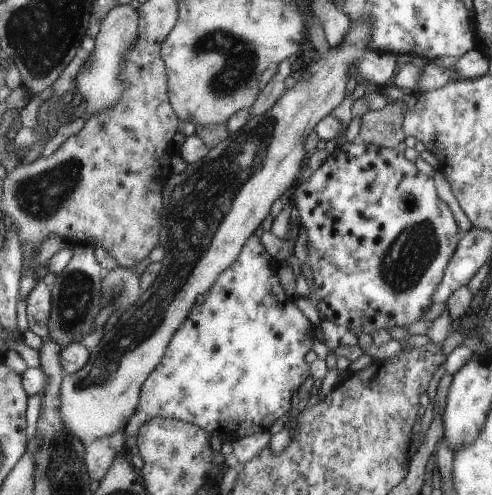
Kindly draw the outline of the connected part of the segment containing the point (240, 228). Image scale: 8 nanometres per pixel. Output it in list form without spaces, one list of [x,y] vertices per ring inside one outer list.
[[[370,16],[351,21],[341,42],[330,46],[327,52],[303,70],[294,86],[285,91],[267,112],[249,118],[241,128],[230,132],[225,140],[210,148],[201,160],[189,163],[180,174],[170,173],[166,178],[160,190],[159,244],[164,250],[164,257],[158,275],[141,292],[136,303],[122,312],[114,326],[101,336],[87,362],[73,374],[66,374],[60,382],[60,417],[80,441],[86,436],[99,438],[119,432],[129,422],[130,416],[137,410],[143,382],[162,360],[174,332],[195,308],[195,298],[209,291],[219,274],[236,262],[247,238],[267,216],[273,200],[277,200],[296,182],[301,158],[305,156],[306,136],[345,98],[349,66],[371,51],[368,50],[368,41],[373,28],[374,20]]]

